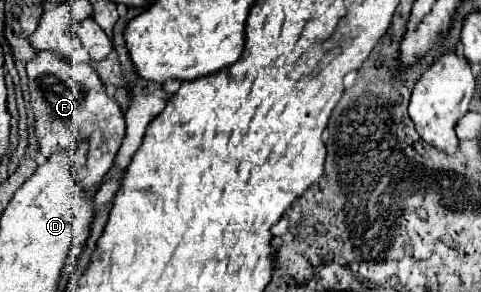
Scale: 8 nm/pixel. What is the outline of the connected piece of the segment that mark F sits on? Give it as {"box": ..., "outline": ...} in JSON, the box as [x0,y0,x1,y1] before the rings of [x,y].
{"box":[27,51,125,187],"outline":[[[41,51],[27,63],[31,107],[35,113],[35,131],[43,157],[61,149],[73,149],[77,139],[91,139],[87,167],[73,169],[73,177],[81,187],[97,187],[115,161],[125,137],[125,119],[113,97],[107,95],[97,71],[89,63],[61,59],[53,51]]]}

